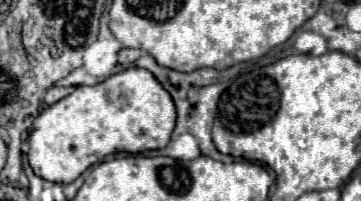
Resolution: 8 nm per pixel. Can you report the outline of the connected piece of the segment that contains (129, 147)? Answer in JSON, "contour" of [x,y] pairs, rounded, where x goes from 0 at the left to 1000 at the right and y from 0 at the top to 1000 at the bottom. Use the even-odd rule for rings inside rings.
{"contour":[[[352,338],[263,428],[213,428],[186,488],[114,547],[80,677],[80,816],[102,876],[191,915],[296,766],[457,736],[485,577],[479,488],[440,398],[402,338]]]}

